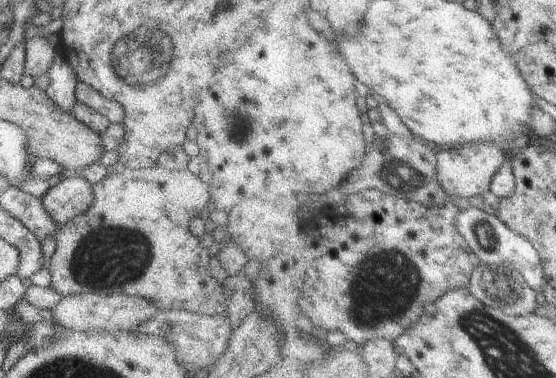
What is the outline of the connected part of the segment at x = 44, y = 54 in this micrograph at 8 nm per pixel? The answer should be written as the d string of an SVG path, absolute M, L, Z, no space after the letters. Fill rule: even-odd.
M41 36L33 37L26 41L25 67L23 73L31 79L36 79L48 73L53 64L55 55L60 51L58 47L53 47L47 39Z

